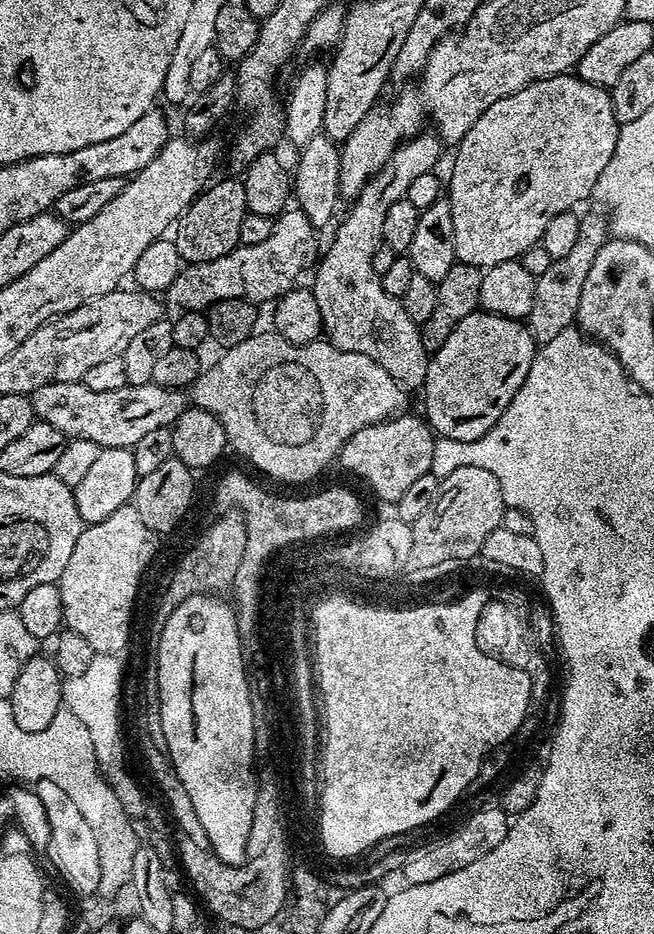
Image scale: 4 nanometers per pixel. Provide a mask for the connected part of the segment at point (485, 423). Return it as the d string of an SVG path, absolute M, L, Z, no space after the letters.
M477 310L462 318L454 326L454 334L442 342L437 352L431 353L428 361L428 373L424 379L423 415L432 426L437 437L446 440L473 440L482 438L502 418L506 406L514 402L514 394L526 382L530 368L536 358L538 343L532 336L529 325L524 320L511 320L508 316L499 316L493 312Z

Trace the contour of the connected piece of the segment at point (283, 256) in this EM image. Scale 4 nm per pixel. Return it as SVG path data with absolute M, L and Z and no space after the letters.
M292 206L280 213L270 238L258 242L258 246L240 244L230 254L214 258L210 262L188 264L178 278L168 287L166 296L184 310L207 310L214 302L226 298L242 298L253 302L275 301L297 287L304 267L315 261L318 229L299 207Z

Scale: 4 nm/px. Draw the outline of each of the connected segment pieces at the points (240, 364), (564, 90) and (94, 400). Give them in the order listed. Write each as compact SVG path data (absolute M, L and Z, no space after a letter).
M261 331L259 334L248 336L242 342L238 342L233 348L224 348L221 356L212 365L205 367L200 373L200 377L190 389L190 400L195 407L210 410L222 422L222 426L228 435L229 445L237 448L254 467L260 472L265 472L268 476L273 476L276 480L285 480L288 484L300 484L303 480L312 480L328 463L335 461L340 455L341 448L346 441L358 430L362 430L371 424L381 424L399 413L404 404L405 389L384 369L374 362L374 358L366 358L366 354L357 352L347 352L341 348L335 348L327 339L321 338L312 341L311 344L292 344L279 334L271 331Z
M579 74L547 76L506 98L498 98L454 148L456 161L448 184L446 180L446 204L454 218L457 261L487 270L537 247L546 226L550 226L550 218L573 211L580 206L576 204L596 192L596 183L616 150L620 130L609 89L583 80Z
M50 382L34 390L30 399L37 420L62 430L68 440L94 442L100 449L132 449L147 432L175 424L186 407L186 396L181 389L163 388L153 383L95 392L83 382Z

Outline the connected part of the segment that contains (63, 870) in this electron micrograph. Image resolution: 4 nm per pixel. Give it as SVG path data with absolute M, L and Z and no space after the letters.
M36 780L34 791L42 800L46 810L47 821L50 824L50 842L48 846L47 863L56 867L56 872L78 892L81 897L100 892L100 859L98 858L98 842L94 838L94 830L82 818L78 806L55 782Z

